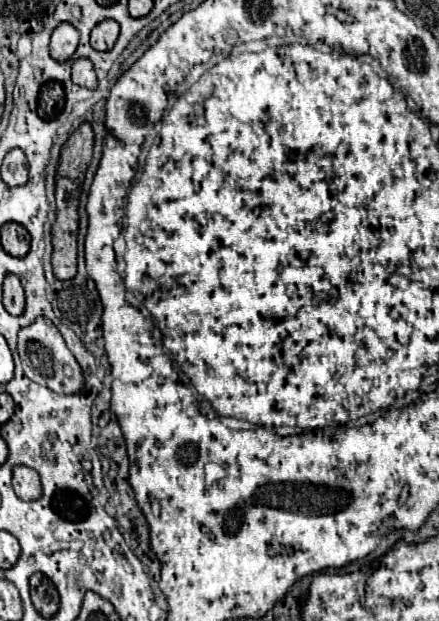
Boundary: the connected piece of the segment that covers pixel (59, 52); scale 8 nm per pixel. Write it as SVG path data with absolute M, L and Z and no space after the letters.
M60 23L50 39L50 55L56 61L68 61L78 47L78 29L70 23Z

